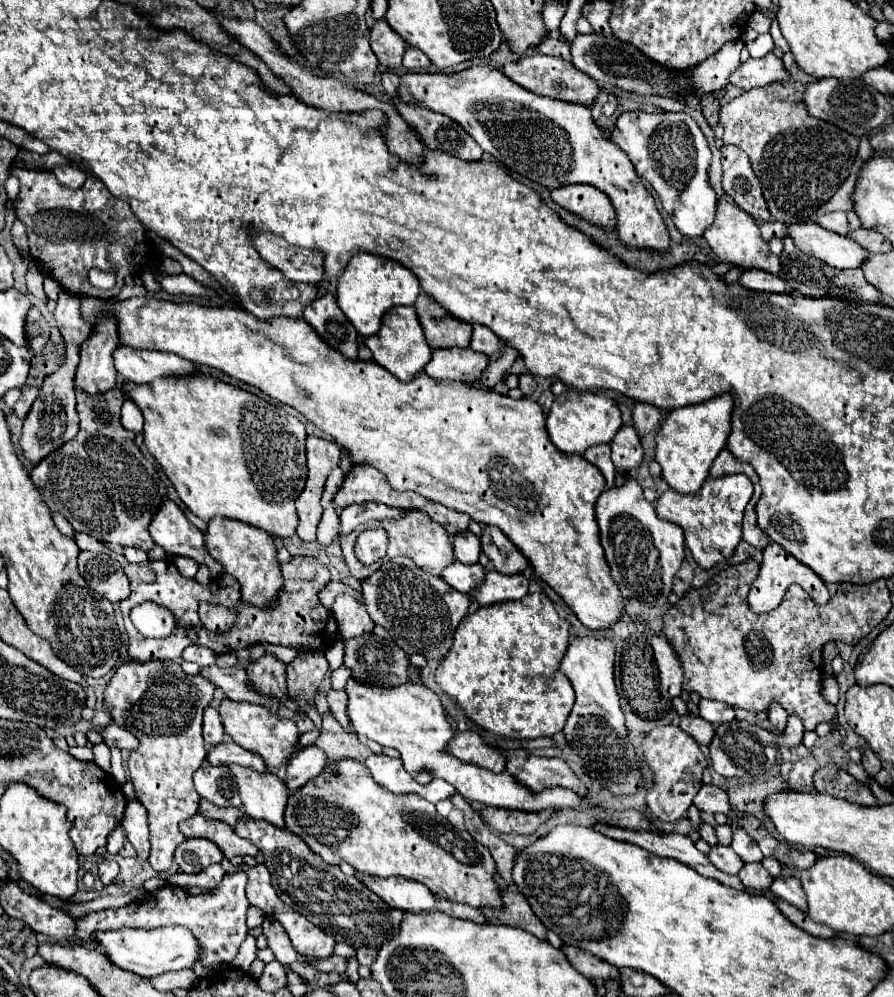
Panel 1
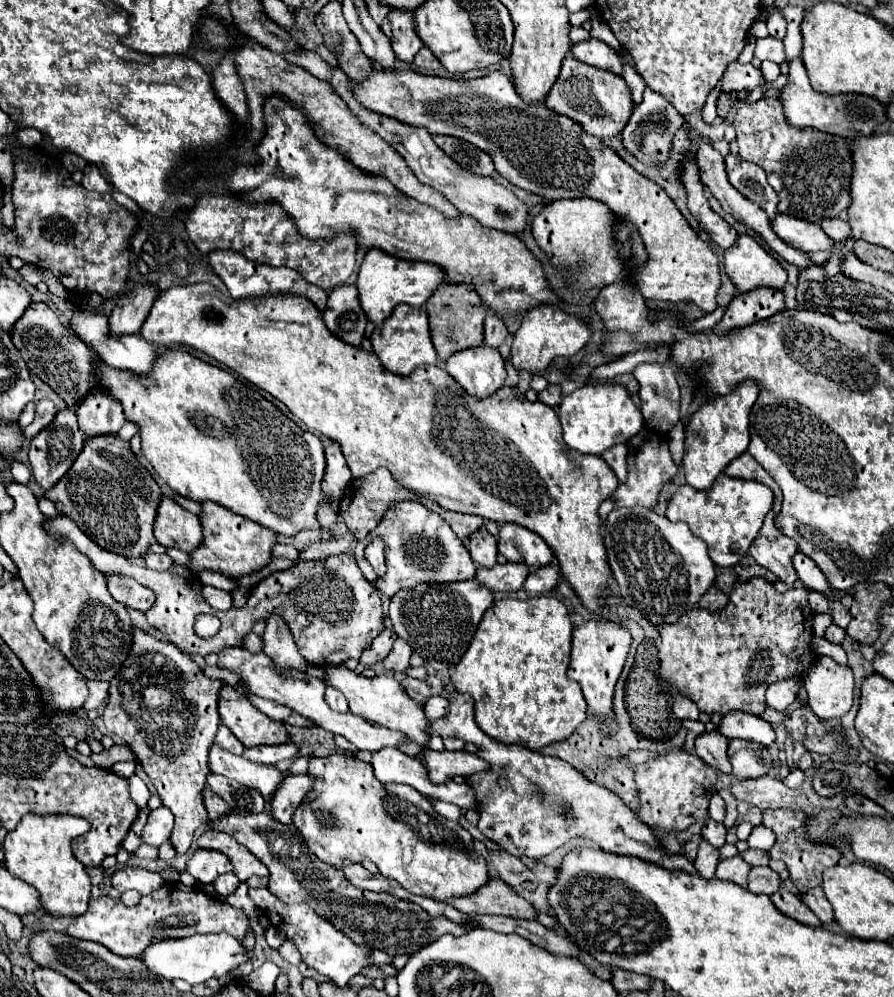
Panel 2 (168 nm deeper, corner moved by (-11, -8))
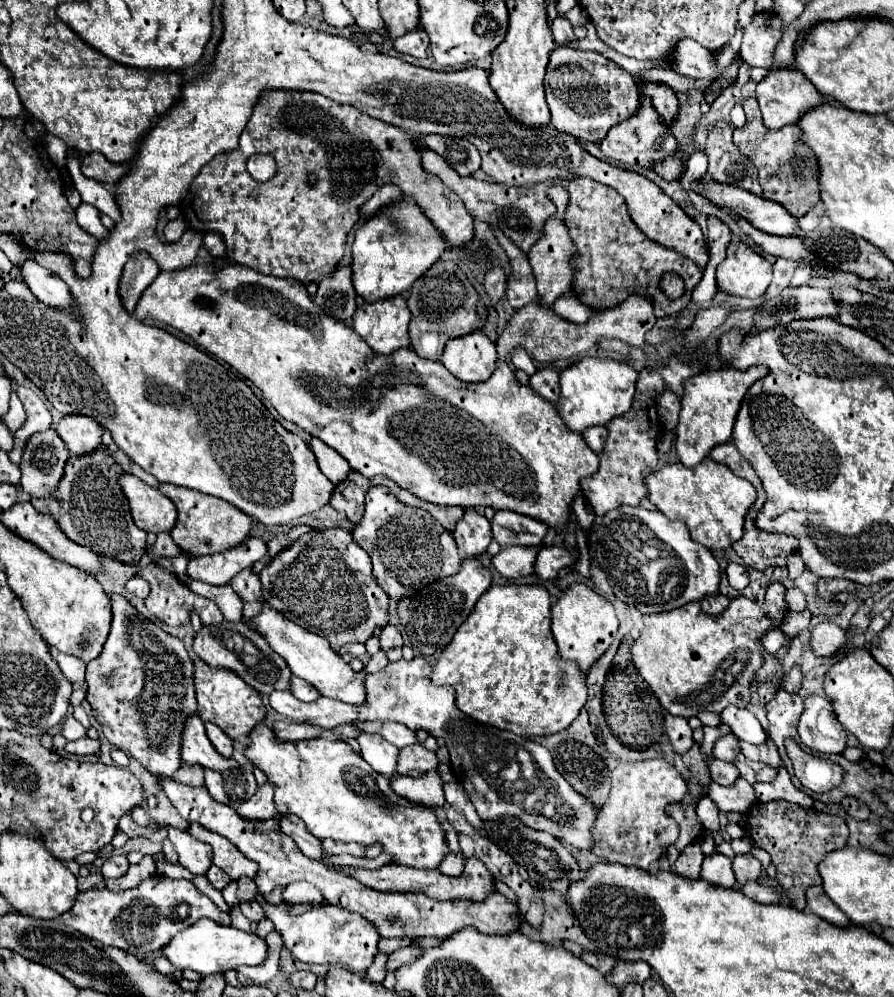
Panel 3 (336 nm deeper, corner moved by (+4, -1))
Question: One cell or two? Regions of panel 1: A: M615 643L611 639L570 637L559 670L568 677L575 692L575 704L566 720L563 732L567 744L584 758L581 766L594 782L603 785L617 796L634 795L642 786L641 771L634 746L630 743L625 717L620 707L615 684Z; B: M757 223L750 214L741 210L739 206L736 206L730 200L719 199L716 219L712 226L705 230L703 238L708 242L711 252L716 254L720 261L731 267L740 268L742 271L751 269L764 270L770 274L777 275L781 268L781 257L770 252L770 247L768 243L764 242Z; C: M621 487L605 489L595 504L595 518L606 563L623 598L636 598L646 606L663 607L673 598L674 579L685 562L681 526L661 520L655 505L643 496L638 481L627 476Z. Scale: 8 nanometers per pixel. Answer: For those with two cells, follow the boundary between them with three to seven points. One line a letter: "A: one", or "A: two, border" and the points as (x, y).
A: one
B: one
C: one

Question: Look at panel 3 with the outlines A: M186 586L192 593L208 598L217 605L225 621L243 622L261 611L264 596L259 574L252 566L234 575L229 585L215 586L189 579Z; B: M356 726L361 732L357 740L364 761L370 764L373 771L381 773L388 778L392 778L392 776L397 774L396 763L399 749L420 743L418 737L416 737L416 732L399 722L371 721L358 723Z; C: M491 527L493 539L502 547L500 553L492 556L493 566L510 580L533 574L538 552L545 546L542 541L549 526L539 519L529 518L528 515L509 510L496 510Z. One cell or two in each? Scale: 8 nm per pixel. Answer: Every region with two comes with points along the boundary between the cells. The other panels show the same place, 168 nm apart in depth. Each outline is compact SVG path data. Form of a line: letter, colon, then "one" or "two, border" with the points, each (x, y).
A: two, border (229, 583), (243, 602), (242, 617), (244, 620)
B: two, border (361, 732), (380, 734), (398, 750)
C: two, border (542, 543), (528, 546), (518, 544), (502, 547)

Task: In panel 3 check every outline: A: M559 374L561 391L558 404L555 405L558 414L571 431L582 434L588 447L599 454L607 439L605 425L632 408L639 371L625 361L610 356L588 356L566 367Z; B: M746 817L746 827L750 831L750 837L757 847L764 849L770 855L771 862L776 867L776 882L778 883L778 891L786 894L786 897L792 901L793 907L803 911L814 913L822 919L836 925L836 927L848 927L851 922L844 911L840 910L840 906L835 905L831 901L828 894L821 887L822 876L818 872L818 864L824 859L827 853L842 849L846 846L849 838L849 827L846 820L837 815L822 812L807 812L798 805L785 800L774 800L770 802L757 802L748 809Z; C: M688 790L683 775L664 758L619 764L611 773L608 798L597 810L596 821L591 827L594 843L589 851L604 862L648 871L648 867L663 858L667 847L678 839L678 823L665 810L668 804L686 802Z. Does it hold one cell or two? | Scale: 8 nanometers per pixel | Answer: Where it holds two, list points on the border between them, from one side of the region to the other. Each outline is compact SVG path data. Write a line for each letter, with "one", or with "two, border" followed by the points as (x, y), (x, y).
A: two, border (604, 426), (590, 425), (582, 433)
B: two, border (820, 886), (813, 885), (805, 892), (805, 909)
C: one

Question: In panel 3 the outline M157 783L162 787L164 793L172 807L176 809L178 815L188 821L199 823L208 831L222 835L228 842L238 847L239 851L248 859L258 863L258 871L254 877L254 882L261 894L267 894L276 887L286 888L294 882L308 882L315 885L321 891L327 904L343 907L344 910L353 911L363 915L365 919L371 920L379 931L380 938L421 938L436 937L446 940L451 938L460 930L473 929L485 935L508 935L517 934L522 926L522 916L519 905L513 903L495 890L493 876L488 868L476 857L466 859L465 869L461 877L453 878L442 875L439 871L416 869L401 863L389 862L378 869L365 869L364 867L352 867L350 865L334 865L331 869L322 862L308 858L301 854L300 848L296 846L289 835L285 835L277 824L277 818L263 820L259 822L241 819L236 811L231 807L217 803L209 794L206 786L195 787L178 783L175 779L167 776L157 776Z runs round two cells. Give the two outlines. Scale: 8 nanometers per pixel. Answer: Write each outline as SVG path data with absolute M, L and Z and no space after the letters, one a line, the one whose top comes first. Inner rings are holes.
M157 776L157 781L182 819L189 824L199 823L208 831L222 835L236 845L244 856L258 863L254 882L260 895L270 893L276 887L286 888L294 882L308 882L321 891L327 904L343 907L344 910L356 912L371 920L380 938L436 937L446 940L465 929L478 930L485 935L517 934L521 930L519 905L496 890L483 900L457 898L445 901L431 899L419 892L376 891L301 854L296 842L280 829L276 817L259 822L247 821L241 819L231 807L212 799L206 786L185 785L167 776Z
M476 857L466 859L464 872L461 877L457 878L442 875L439 871L416 869L415 867L393 863L392 861L387 865L383 865L383 867L378 867L378 869L365 869L364 867L352 867L350 865L334 865L331 869L341 872L341 874L348 876L348 878L356 879L357 882L363 883L366 887L372 887L376 891L397 893L419 892L431 899L440 901L457 898L483 900L495 890L492 874L490 874L484 863L480 859L476 859Z

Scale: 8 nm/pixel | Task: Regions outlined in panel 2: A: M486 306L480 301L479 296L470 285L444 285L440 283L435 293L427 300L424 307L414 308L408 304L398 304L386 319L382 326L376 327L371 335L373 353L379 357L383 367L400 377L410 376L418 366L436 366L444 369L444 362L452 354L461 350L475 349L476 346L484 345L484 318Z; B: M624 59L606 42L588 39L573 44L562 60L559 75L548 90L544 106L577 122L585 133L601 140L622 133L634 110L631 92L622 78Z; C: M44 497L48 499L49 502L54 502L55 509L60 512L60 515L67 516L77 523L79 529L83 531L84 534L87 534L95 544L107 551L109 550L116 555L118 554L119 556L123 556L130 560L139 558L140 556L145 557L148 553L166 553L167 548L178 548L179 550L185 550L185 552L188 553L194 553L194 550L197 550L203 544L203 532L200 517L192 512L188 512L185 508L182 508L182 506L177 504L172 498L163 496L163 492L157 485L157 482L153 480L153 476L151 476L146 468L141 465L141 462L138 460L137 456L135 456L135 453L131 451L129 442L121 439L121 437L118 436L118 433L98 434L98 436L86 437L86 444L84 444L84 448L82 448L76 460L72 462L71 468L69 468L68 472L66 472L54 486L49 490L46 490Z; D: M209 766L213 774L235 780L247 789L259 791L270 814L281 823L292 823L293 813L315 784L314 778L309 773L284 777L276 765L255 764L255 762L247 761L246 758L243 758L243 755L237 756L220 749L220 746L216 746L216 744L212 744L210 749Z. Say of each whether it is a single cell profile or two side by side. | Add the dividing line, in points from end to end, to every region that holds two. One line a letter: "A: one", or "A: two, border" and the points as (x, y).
A: two, border (424, 306), (432, 345), (443, 362)
B: two, border (570, 52), (578, 61), (604, 69), (607, 72), (616, 73), (621, 77)
C: two, border (163, 496), (160, 499), (154, 517), (152, 532), (154, 538), (165, 549)
D: two, border (284, 777), (275, 790), (268, 807)

